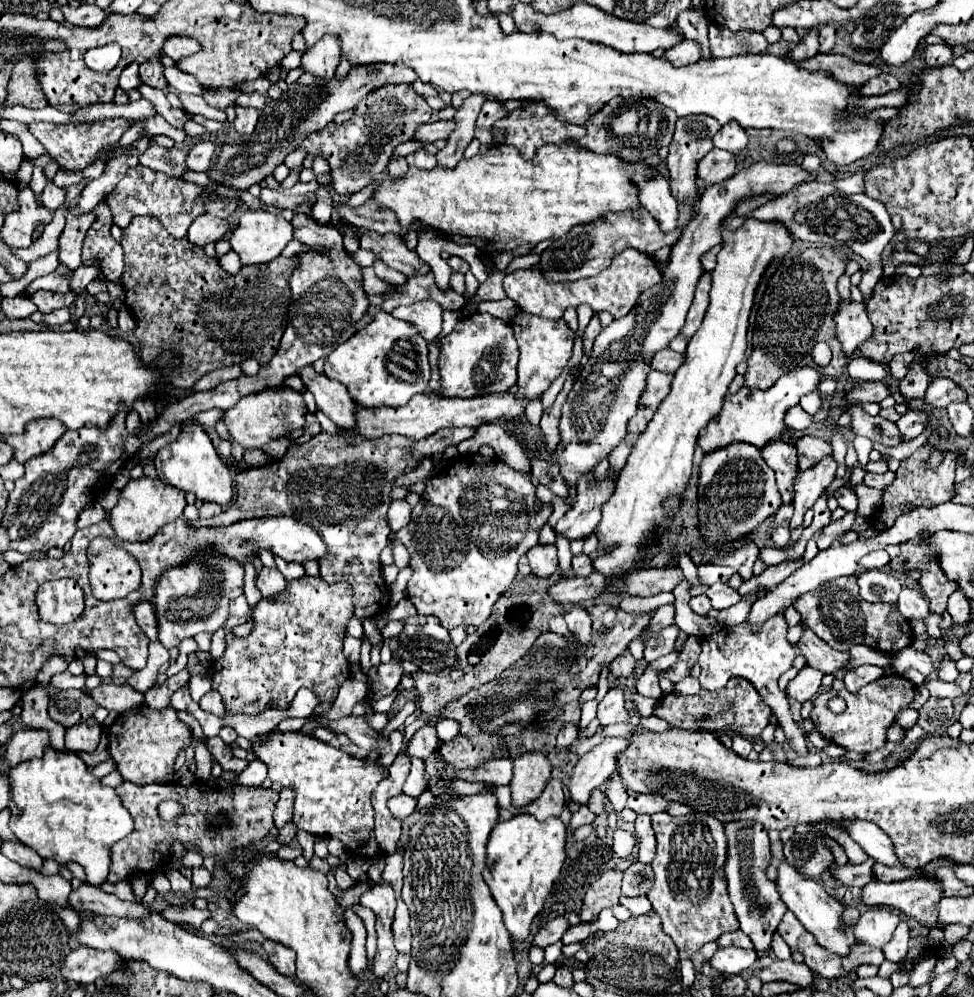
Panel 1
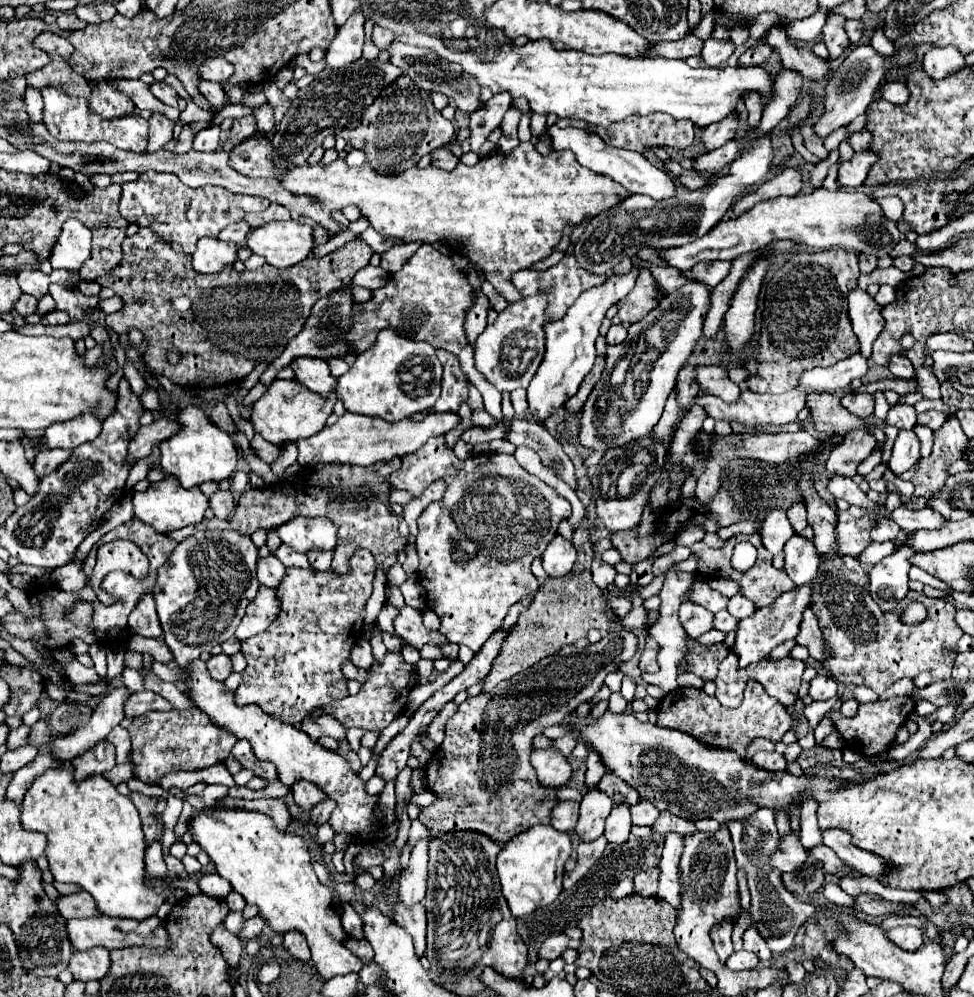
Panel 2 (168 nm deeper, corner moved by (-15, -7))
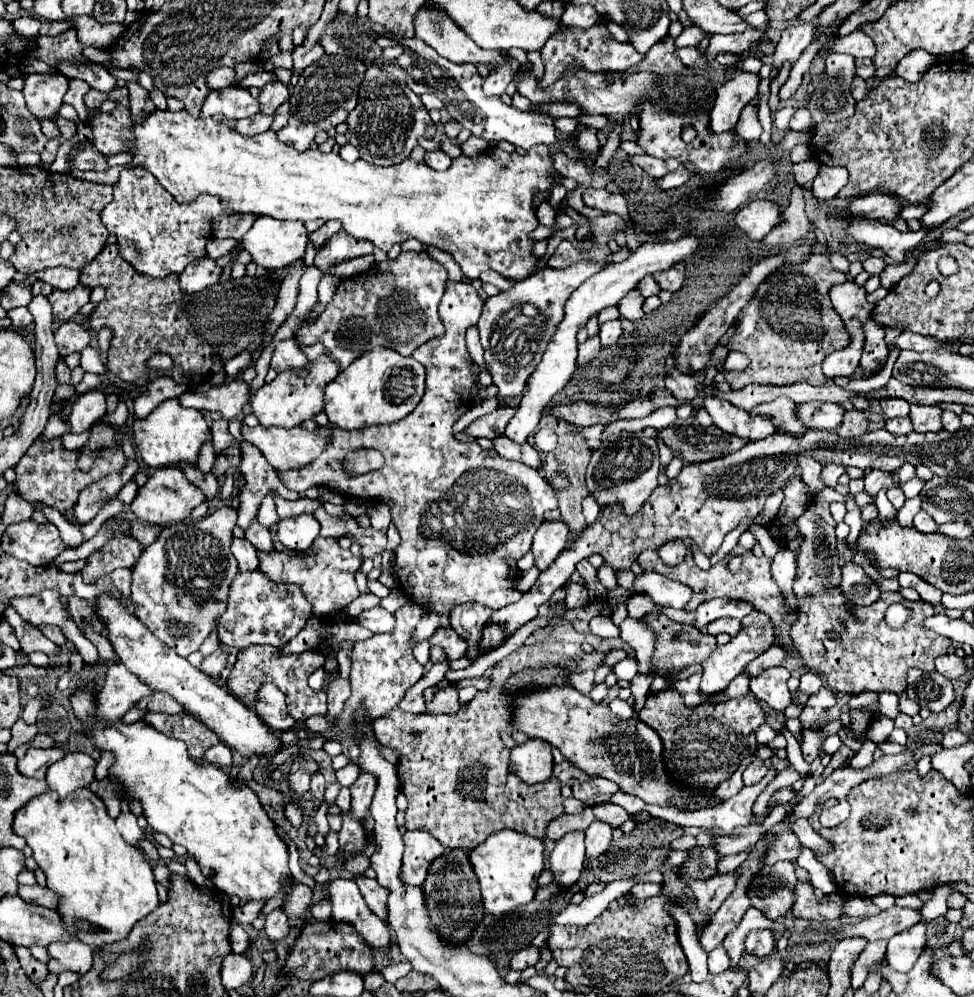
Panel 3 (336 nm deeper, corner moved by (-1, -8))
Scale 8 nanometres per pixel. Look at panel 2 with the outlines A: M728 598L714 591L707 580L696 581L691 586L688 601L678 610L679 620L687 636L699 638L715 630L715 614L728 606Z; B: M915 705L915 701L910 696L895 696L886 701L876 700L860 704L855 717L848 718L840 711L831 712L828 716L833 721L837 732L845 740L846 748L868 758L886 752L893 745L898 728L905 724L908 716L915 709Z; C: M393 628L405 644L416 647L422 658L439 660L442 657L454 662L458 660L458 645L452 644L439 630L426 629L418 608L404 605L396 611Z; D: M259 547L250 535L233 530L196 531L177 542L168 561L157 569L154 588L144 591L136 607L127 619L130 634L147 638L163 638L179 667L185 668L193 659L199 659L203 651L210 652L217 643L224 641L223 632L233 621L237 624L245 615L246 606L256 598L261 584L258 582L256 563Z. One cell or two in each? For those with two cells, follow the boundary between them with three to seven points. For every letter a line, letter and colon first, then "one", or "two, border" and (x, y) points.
A: two, border (687, 601), (699, 604), (715, 613)
B: one
C: one
D: two, border (151, 590), (156, 614), (163, 637)

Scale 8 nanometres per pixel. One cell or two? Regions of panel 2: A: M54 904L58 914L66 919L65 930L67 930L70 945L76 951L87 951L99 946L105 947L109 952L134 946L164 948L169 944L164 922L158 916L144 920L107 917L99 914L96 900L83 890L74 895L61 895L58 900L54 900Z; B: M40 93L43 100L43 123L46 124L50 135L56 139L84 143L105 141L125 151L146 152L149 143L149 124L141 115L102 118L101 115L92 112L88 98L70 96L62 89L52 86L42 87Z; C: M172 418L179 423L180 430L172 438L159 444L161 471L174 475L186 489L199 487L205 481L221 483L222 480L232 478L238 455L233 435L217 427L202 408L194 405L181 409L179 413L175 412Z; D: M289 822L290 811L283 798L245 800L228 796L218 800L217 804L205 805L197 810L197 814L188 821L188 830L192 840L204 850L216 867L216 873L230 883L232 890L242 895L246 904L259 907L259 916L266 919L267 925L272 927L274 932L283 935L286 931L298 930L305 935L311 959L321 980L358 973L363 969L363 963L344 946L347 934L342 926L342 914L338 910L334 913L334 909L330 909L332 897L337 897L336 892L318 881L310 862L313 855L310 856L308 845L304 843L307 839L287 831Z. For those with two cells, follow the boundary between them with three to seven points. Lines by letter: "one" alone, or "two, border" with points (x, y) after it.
A: two, border (99, 914), (72, 917), (66, 920)
B: one
C: one
D: two, border (217, 804), (260, 810), (267, 814), (279, 828), (286, 830)

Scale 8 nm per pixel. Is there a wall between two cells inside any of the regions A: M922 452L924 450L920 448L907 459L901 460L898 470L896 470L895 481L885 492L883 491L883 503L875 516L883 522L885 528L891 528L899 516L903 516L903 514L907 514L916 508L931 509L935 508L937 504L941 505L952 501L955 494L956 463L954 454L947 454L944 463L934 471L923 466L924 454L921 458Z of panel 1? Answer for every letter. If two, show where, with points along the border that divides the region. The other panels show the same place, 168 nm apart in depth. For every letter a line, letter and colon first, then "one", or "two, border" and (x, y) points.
A: one

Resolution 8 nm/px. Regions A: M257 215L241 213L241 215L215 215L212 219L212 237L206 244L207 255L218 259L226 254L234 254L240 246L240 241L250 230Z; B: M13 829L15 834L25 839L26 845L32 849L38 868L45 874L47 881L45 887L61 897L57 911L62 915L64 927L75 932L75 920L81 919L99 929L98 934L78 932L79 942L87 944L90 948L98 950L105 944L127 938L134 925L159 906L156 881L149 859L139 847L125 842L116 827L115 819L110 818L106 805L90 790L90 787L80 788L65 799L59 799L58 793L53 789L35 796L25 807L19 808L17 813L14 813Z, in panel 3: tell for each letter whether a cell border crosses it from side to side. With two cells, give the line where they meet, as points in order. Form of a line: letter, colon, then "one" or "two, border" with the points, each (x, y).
A: two, border (212, 237), (235, 238), (239, 242)
B: one

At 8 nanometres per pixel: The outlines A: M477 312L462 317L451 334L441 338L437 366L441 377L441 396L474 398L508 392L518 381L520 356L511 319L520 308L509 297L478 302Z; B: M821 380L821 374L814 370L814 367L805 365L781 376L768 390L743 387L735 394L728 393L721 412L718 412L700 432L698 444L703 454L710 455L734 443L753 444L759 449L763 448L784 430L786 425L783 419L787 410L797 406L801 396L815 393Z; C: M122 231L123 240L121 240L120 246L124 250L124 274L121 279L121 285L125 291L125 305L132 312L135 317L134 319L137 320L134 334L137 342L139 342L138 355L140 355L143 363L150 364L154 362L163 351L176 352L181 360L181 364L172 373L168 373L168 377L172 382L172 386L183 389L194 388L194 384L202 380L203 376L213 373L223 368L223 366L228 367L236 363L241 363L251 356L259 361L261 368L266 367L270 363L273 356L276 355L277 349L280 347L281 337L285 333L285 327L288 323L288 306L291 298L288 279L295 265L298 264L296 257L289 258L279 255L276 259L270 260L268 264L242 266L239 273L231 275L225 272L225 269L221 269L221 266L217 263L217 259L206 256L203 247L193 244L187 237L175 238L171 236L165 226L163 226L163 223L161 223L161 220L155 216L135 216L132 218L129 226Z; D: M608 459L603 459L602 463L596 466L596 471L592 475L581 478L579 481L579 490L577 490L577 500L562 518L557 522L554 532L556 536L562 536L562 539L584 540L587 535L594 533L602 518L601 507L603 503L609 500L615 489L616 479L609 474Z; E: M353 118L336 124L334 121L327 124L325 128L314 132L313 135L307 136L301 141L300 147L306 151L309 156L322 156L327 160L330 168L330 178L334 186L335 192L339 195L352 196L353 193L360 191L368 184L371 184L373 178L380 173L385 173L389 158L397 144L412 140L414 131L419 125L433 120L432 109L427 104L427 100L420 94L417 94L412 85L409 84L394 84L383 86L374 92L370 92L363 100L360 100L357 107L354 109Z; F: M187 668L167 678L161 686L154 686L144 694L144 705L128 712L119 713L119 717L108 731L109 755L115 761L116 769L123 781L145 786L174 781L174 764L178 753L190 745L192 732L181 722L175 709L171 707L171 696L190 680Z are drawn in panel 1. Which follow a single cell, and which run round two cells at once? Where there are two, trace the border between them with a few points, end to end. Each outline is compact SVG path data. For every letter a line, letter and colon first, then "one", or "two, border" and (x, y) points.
A: two, border (477, 311), (490, 313), (510, 323)
B: one
C: one
D: one
E: one
F: two, border (144, 705), (156, 710), (162, 707), (170, 707)

